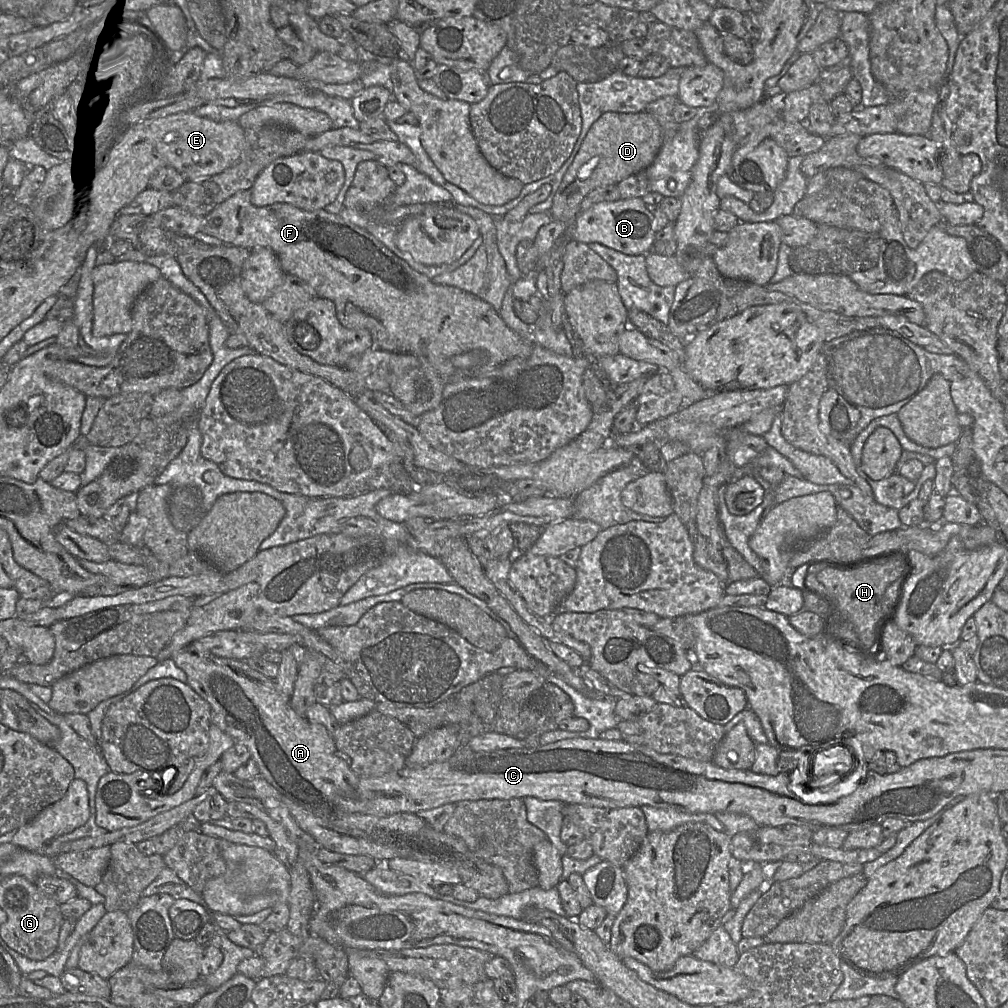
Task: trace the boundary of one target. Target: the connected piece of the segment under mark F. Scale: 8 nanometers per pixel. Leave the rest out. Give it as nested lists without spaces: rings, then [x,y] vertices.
[[[241,190],[221,204],[217,205],[207,216],[205,216],[200,231],[218,239],[225,245],[233,245],[247,249],[271,249],[277,256],[284,273],[296,276],[302,280],[309,287],[314,296],[329,299],[335,304],[337,317],[344,327],[348,329],[368,330],[373,337],[376,348],[393,353],[391,356],[391,382],[389,392],[403,404],[405,409],[419,418],[424,413],[435,409],[440,404],[443,389],[456,371],[454,366],[455,357],[470,351],[479,351],[484,353],[494,366],[498,367],[506,361],[516,357],[527,358],[532,352],[533,343],[528,338],[521,337],[511,330],[505,324],[499,312],[496,311],[489,303],[459,288],[435,284],[427,276],[417,272],[404,260],[397,257],[365,228],[361,228],[355,224],[345,221],[339,216],[339,214],[329,213],[325,209],[305,211],[288,203],[275,203],[265,207],[256,207],[251,203],[251,190]]]

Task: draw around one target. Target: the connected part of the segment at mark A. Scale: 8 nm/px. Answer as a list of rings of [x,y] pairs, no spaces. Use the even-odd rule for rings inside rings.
[[[193,644],[179,650],[171,658],[187,675],[187,684],[211,706],[211,724],[218,726],[235,742],[244,744],[256,763],[260,775],[279,793],[303,807],[312,815],[326,821],[338,832],[360,837],[370,842],[390,847],[399,852],[400,858],[433,862],[450,868],[462,879],[463,884],[475,889],[480,896],[497,899],[509,894],[508,883],[502,870],[476,857],[459,838],[435,831],[414,813],[400,812],[388,816],[349,813],[343,810],[343,799],[355,795],[360,777],[337,756],[333,737],[327,729],[299,716],[291,707],[290,699],[277,689],[274,680],[254,670],[245,660],[222,658]]]

